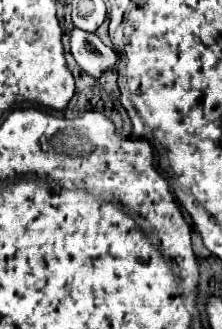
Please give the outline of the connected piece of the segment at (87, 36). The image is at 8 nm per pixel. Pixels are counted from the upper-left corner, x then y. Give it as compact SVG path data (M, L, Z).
M74 28L70 36L70 50L78 66L92 78L100 78L106 70L114 68L118 54L100 42L96 34Z

